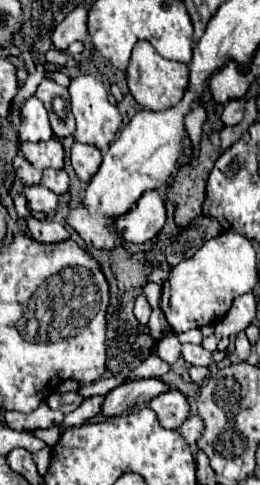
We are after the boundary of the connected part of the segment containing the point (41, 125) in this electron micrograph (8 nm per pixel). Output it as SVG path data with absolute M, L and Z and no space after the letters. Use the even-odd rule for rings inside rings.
M30 98L22 104L20 118L22 118L22 126L20 126L22 142L40 142L52 138L48 112L38 98Z

